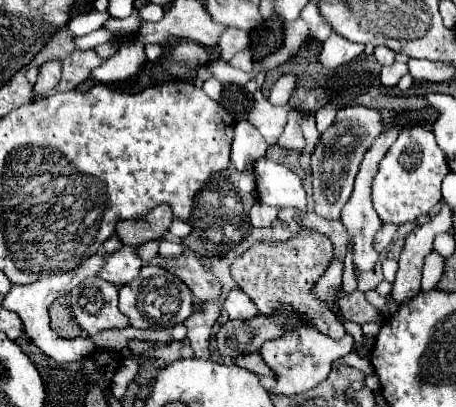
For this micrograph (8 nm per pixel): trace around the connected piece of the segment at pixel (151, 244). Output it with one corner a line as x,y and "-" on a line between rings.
160,239
146,241
146,243
142,243
140,247
136,247
136,255
138,255
144,263
150,263
150,261
154,259
154,255
158,255
158,245
160,245

